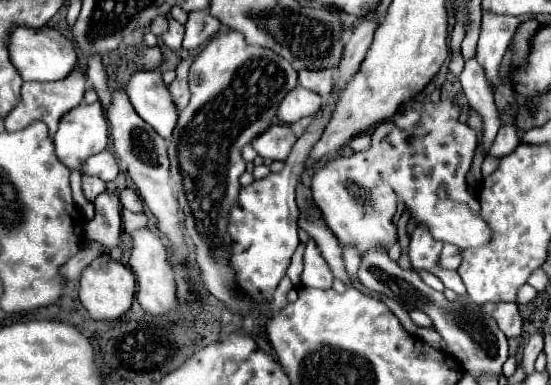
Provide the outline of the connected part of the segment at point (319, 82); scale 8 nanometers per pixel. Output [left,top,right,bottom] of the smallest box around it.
[298,68,332,98]

